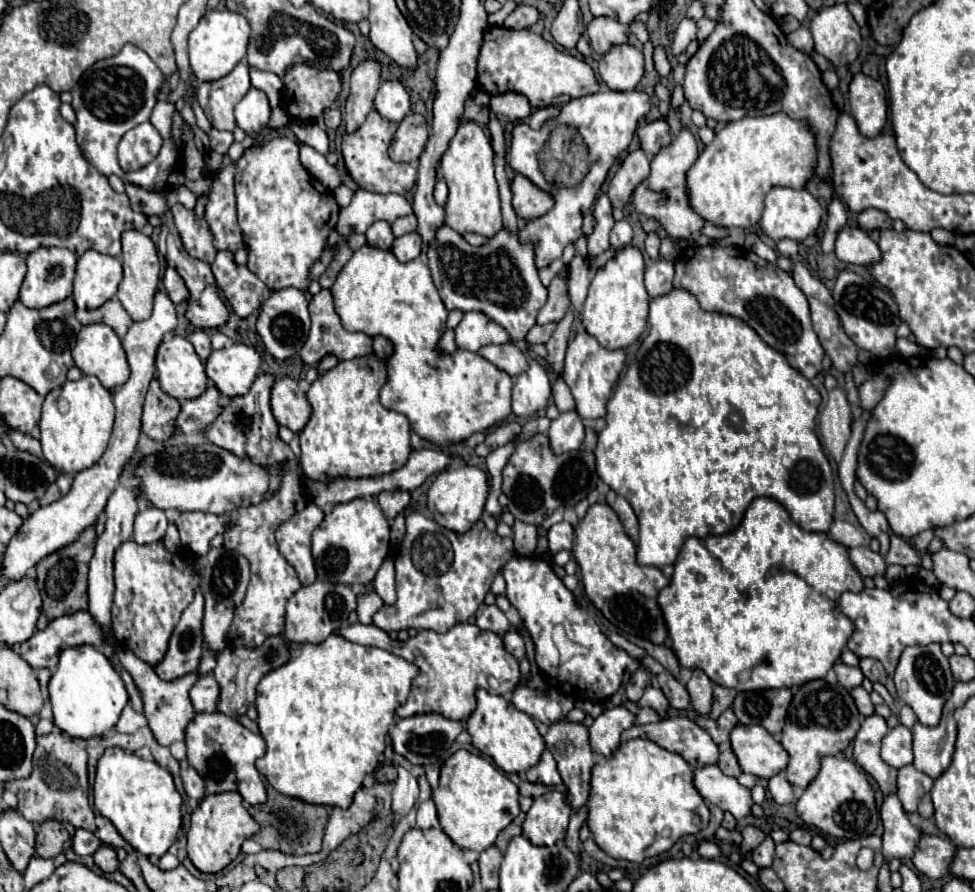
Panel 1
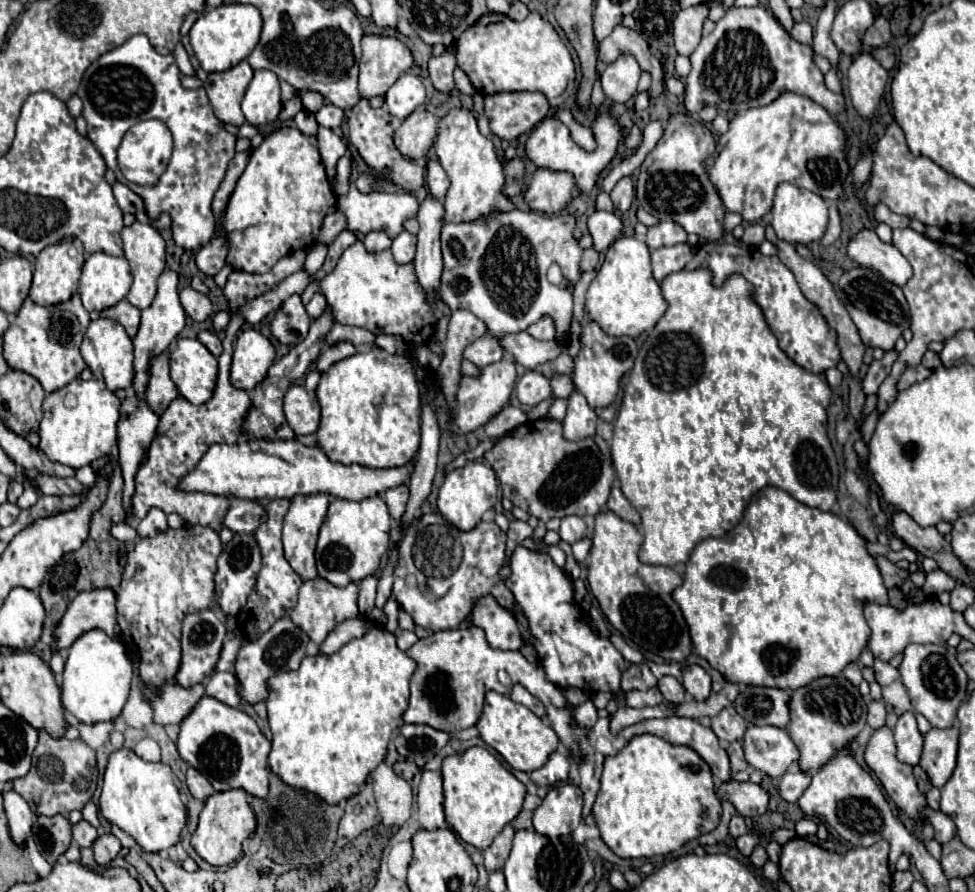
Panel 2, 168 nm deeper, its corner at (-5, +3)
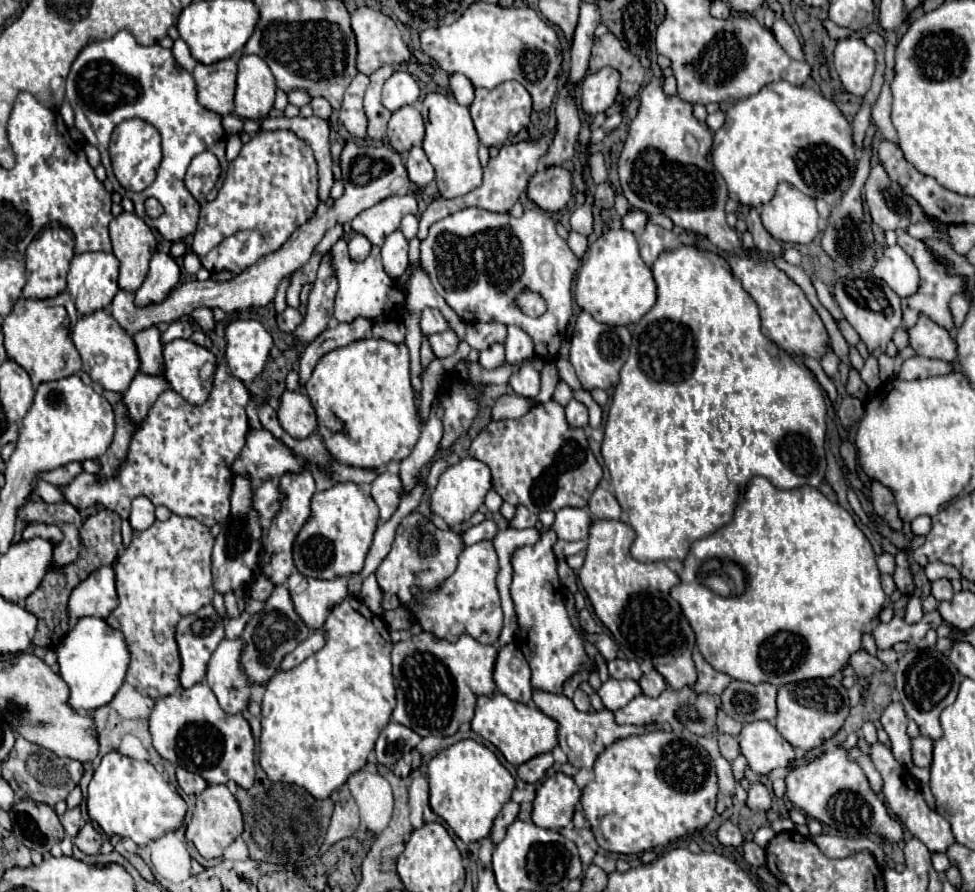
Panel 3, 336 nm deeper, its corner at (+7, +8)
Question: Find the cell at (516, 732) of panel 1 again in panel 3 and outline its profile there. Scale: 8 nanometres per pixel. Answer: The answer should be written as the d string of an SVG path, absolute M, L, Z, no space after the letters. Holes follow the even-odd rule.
M494 693L492 697L480 695L476 703L476 713L472 719L472 731L490 741L512 765L522 765L528 759L552 751L558 741L556 741L556 723L546 717L542 711L532 709L524 703L510 701L502 693Z

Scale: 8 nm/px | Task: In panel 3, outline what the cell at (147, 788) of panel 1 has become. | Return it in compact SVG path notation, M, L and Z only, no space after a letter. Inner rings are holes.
M110 751L102 757L88 785L86 803L90 819L96 821L106 835L130 837L140 847L160 839L168 831L176 831L186 815L184 799L170 789L152 763L130 759L118 751Z

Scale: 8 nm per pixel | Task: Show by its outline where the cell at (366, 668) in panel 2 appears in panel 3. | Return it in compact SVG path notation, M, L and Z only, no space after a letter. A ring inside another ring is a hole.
M346 597L328 615L324 627L326 645L310 655L294 669L278 671L266 685L262 701L262 737L260 737L260 765L272 781L294 783L316 799L328 799L332 791L346 783L346 779L362 769L374 749L376 737L388 725L392 709L396 707L390 651L392 641L386 623L356 597Z

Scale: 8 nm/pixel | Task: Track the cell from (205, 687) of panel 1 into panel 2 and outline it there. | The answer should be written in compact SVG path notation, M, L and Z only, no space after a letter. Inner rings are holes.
M214 672L210 680L206 682L206 694L214 696L216 700L240 708L242 698L240 698L240 682L236 682L234 672Z

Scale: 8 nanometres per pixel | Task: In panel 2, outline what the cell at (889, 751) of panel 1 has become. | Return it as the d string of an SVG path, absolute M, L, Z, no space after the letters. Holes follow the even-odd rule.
M904 712L898 718L894 728L894 738L898 746L898 760L910 766L916 766L922 754L922 734L918 732L916 718L912 712Z

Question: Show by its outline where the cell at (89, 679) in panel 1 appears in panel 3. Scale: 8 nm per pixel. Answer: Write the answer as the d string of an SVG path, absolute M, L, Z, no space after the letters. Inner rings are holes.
M82 617L58 647L60 677L70 689L68 705L76 711L92 711L108 705L124 683L128 661L128 649L120 631L112 629L104 619Z

